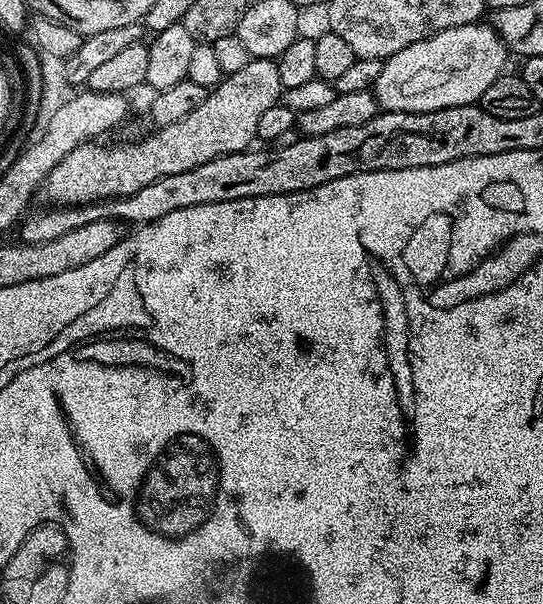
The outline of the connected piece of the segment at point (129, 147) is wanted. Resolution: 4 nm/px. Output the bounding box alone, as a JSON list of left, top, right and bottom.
[43,58,283,207]

